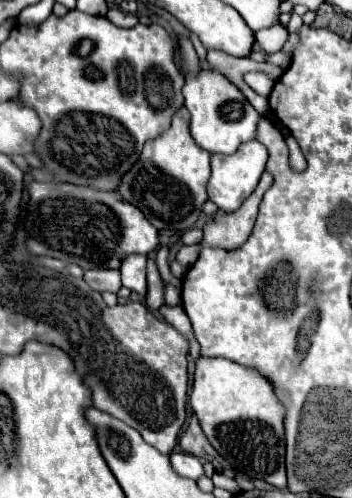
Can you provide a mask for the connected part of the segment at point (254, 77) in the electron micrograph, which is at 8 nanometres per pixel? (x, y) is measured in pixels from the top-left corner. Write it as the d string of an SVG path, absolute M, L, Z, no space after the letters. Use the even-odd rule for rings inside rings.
M249 72L249 74L245 74L243 76L243 80L259 94L259 96L269 96L269 92L271 92L271 88L273 88L273 80L269 80L265 74L261 74L261 72Z

